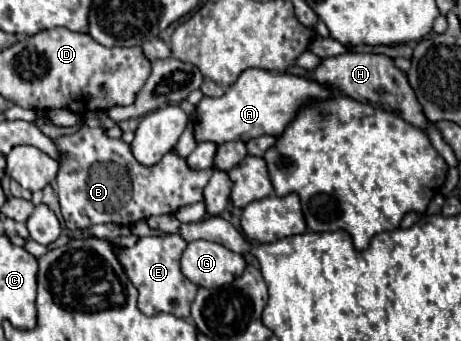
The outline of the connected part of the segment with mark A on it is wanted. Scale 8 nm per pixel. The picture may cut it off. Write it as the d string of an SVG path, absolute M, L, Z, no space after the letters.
M246 69L234 85L218 99L202 97L202 101L192 111L194 121L194 139L198 143L210 141L216 145L228 141L248 141L262 135L278 137L284 127L294 119L300 103L308 99L324 99L330 95L330 89L306 79L288 73L270 73L264 69Z

